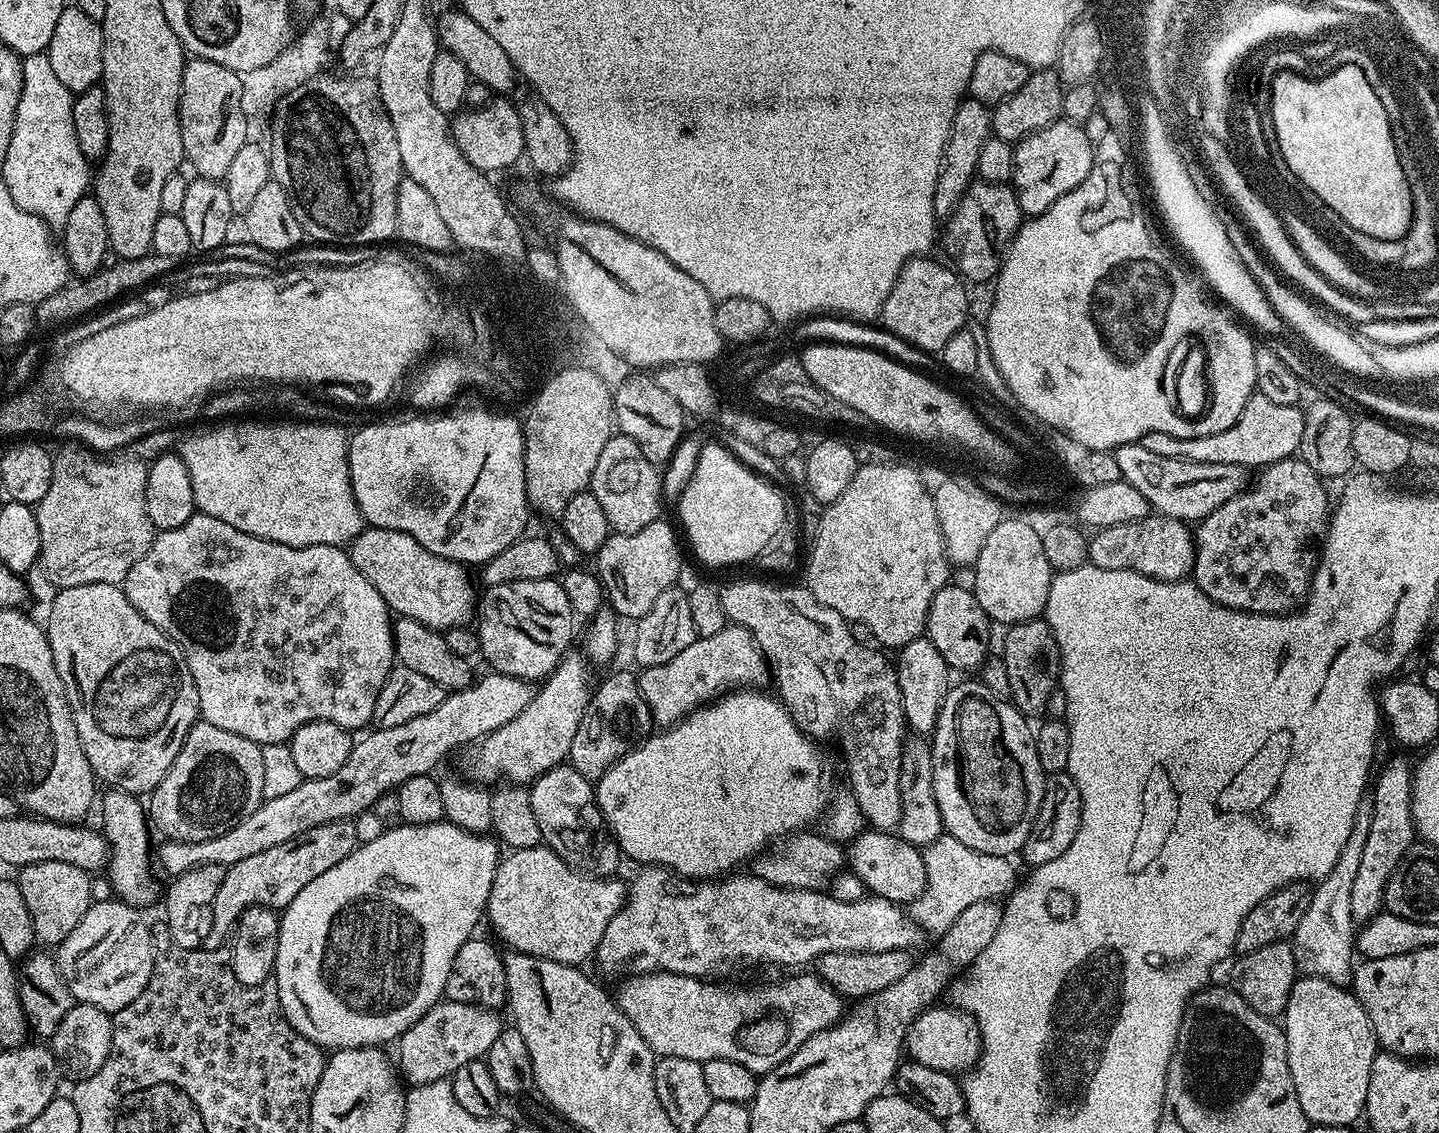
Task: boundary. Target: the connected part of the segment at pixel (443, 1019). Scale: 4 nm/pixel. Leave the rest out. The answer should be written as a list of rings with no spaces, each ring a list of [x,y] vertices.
[[[445,999],[434,1005],[429,1012],[422,1014],[422,1018],[418,1018],[418,1022],[414,1022],[414,1026],[410,1026],[400,1035],[398,1041],[400,1064],[398,1060],[398,1068],[403,1079],[412,1086],[429,1084],[435,1080],[451,1078],[458,1070],[458,1066],[466,1066],[466,1062],[487,1057],[490,1046],[494,1042],[494,1038],[498,1038],[502,1027],[502,1021],[496,1016],[499,1015],[493,1009],[482,1008],[479,1004],[459,1004]]]

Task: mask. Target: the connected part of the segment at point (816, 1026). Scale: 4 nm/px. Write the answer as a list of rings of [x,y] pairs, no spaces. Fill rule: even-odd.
[[[648,972],[629,977],[622,988],[614,992],[616,1005],[630,1018],[634,1030],[652,1048],[657,1057],[673,1056],[705,1061],[714,1058],[730,1058],[755,1072],[757,1077],[774,1070],[806,1038],[826,1029],[838,1021],[846,1010],[845,997],[840,996],[830,985],[815,974],[792,976],[781,984],[764,984],[761,988],[748,990],[728,990],[718,984],[707,984],[707,979],[699,976],[683,976],[673,972]]]

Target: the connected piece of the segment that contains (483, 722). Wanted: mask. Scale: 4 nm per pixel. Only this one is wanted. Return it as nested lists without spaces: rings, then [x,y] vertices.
[[[495,670],[489,671],[489,676],[484,676],[477,679],[475,682],[468,685],[467,688],[458,690],[457,692],[449,692],[445,695],[444,700],[438,706],[434,706],[434,710],[430,710],[430,714],[421,714],[418,718],[413,718],[410,722],[402,722],[402,726],[390,726],[389,728],[376,728],[375,730],[369,731],[367,734],[369,736],[364,736],[361,740],[357,739],[353,743],[352,749],[350,750],[350,758],[342,766],[342,770],[334,770],[334,774],[330,774],[326,778],[314,778],[313,780],[303,779],[298,786],[294,787],[294,790],[287,791],[286,794],[279,795],[278,798],[270,798],[265,800],[263,804],[258,806],[258,810],[254,810],[254,814],[250,814],[246,818],[242,818],[242,822],[238,822],[234,826],[230,826],[230,830],[226,830],[226,834],[222,834],[218,838],[210,838],[206,842],[182,842],[181,840],[168,840],[164,842],[164,845],[159,845],[158,848],[158,868],[165,872],[168,875],[168,878],[175,878],[182,875],[186,870],[191,868],[197,868],[199,864],[222,864],[230,865],[234,862],[242,862],[242,858],[251,858],[254,854],[259,854],[262,850],[270,850],[274,846],[279,846],[281,842],[290,842],[290,838],[298,838],[298,834],[302,834],[306,830],[310,830],[314,826],[320,826],[326,822],[334,822],[335,820],[352,820],[358,814],[363,812],[368,812],[369,810],[375,809],[377,807],[376,803],[383,798],[384,792],[391,793],[393,790],[399,788],[402,782],[406,782],[410,778],[415,776],[427,776],[433,771],[432,767],[447,754],[451,748],[456,747],[458,744],[468,744],[471,742],[479,742],[484,739],[485,736],[488,736],[494,730],[498,730],[502,726],[506,726],[506,722],[510,722],[514,718],[518,718],[518,714],[522,714],[522,710],[526,710],[526,706],[530,706],[530,702],[536,697],[538,691],[537,685],[530,680],[523,680],[517,676],[511,676],[510,674],[502,674]]]

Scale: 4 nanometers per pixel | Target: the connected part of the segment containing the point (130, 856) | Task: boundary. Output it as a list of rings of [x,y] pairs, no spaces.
[[[109,787],[108,793],[101,795],[98,800],[100,820],[104,839],[108,842],[108,863],[106,873],[108,880],[117,897],[125,904],[141,910],[147,909],[147,904],[156,900],[156,880],[152,877],[154,872],[154,844],[148,837],[150,820],[146,815],[146,808],[140,805],[139,795],[123,792],[120,788]]]

